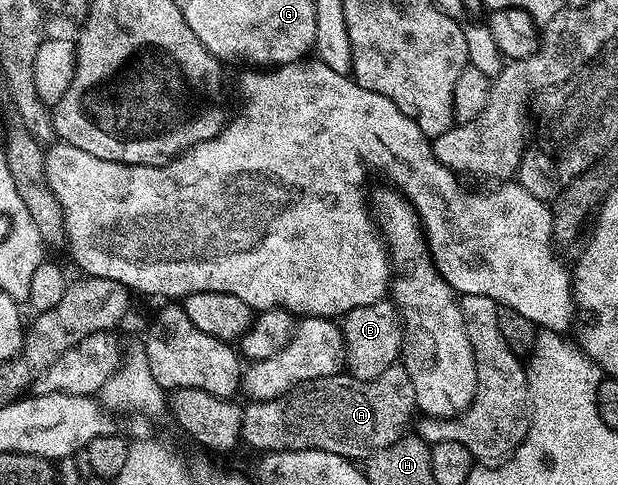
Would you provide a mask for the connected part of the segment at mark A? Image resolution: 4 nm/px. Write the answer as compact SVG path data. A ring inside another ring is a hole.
M397 364L390 368L386 368L386 372L382 372L382 376L367 380L354 380L352 375L347 372L331 374L325 378L315 378L309 382L298 384L293 390L288 390L277 398L262 400L261 402L252 400L247 404L249 406L245 405L243 407L244 415L240 421L240 437L243 445L253 446L254 449L260 450L259 452L275 452L278 450L325 450L326 452L334 452L338 456L342 456L349 460L367 459L368 455L374 453L378 448L386 448L390 444L394 444L394 440L403 438L405 434L409 433L410 423L413 421L412 414L415 415L417 413L414 388L410 384L410 376L406 372L406 368L403 364Z

